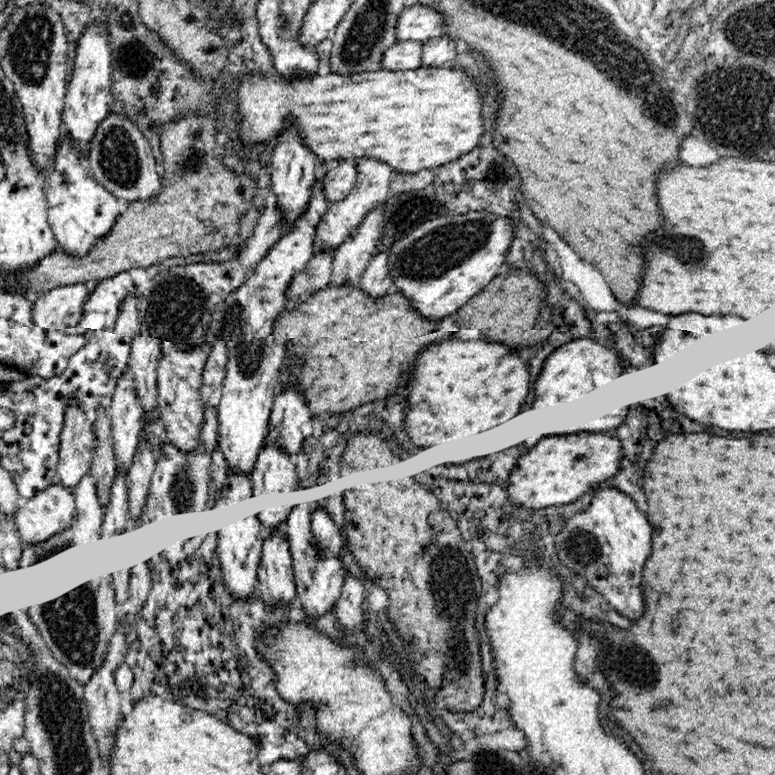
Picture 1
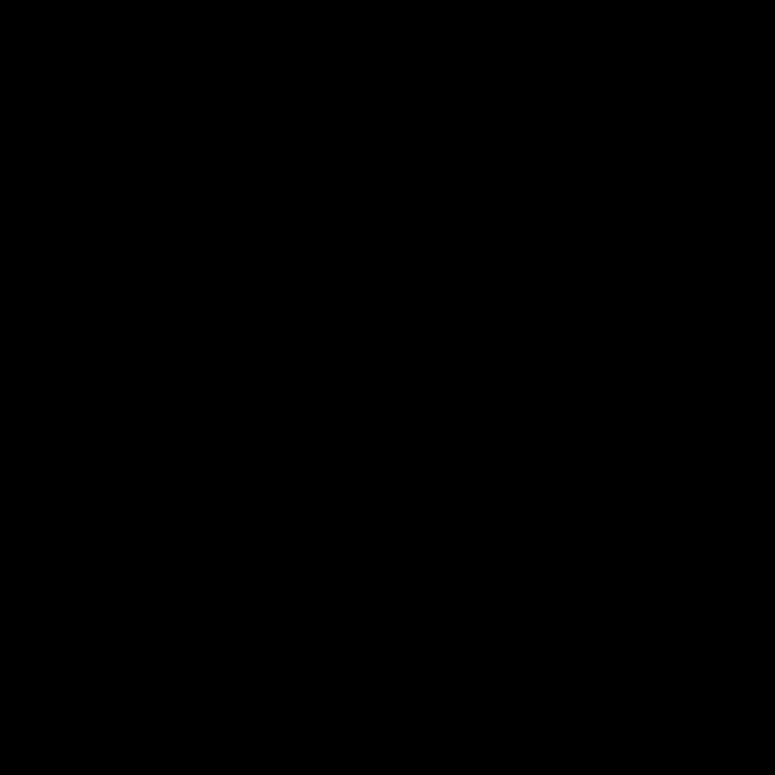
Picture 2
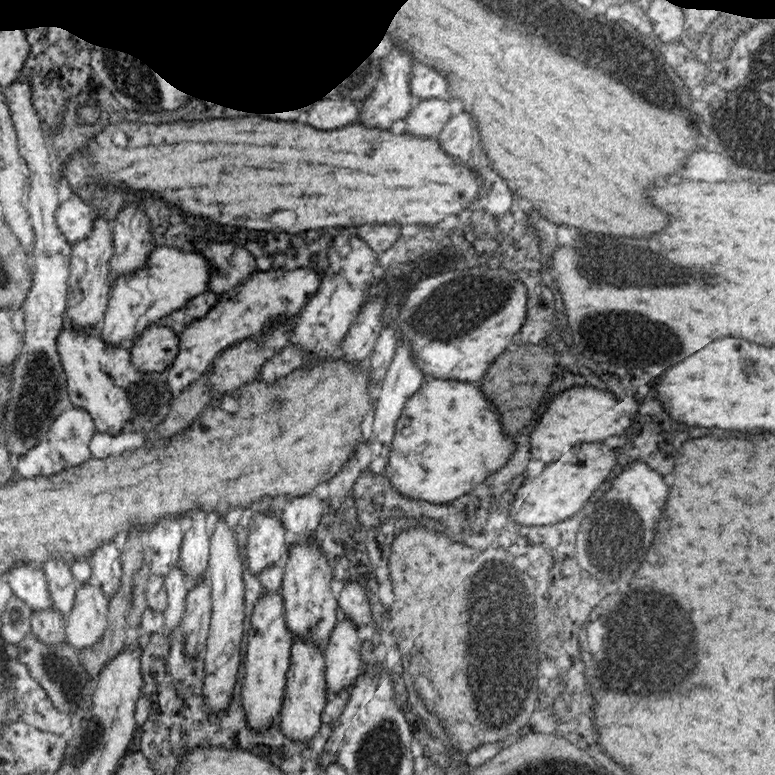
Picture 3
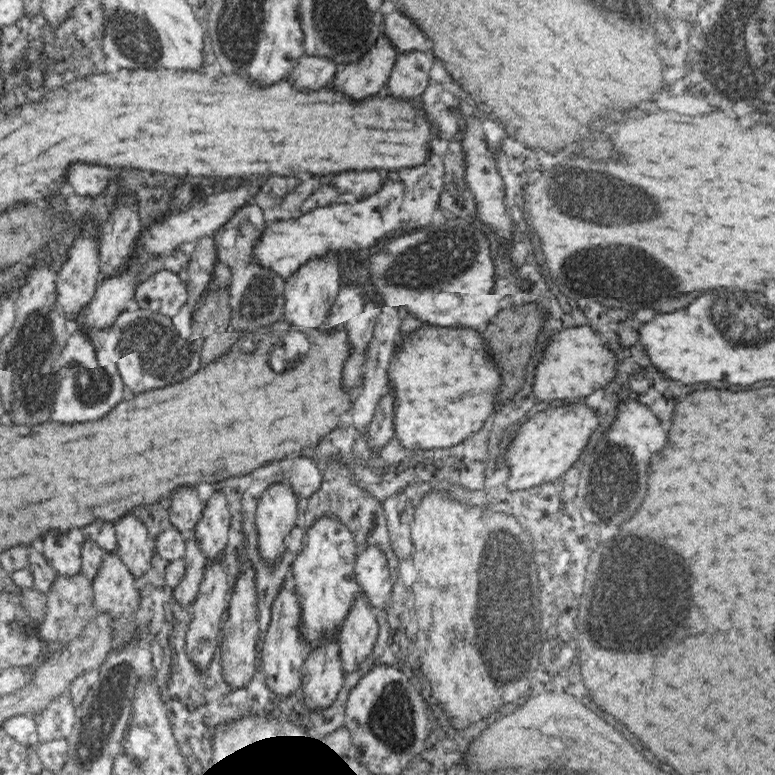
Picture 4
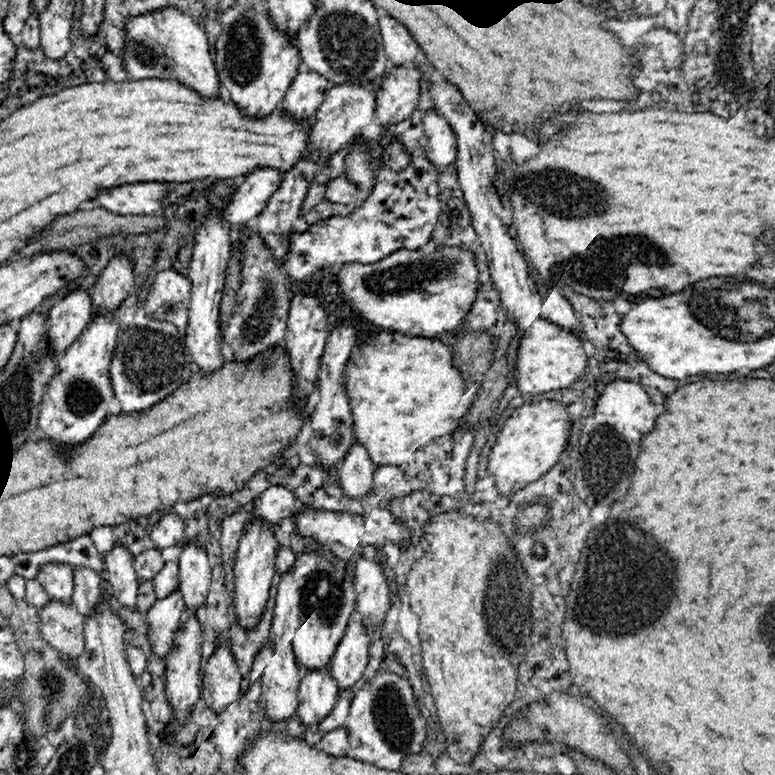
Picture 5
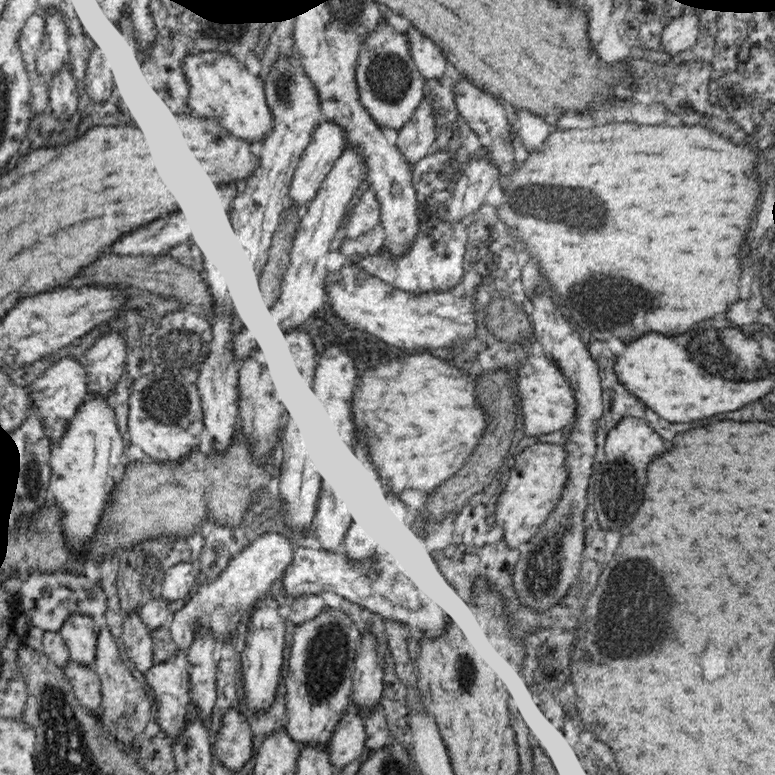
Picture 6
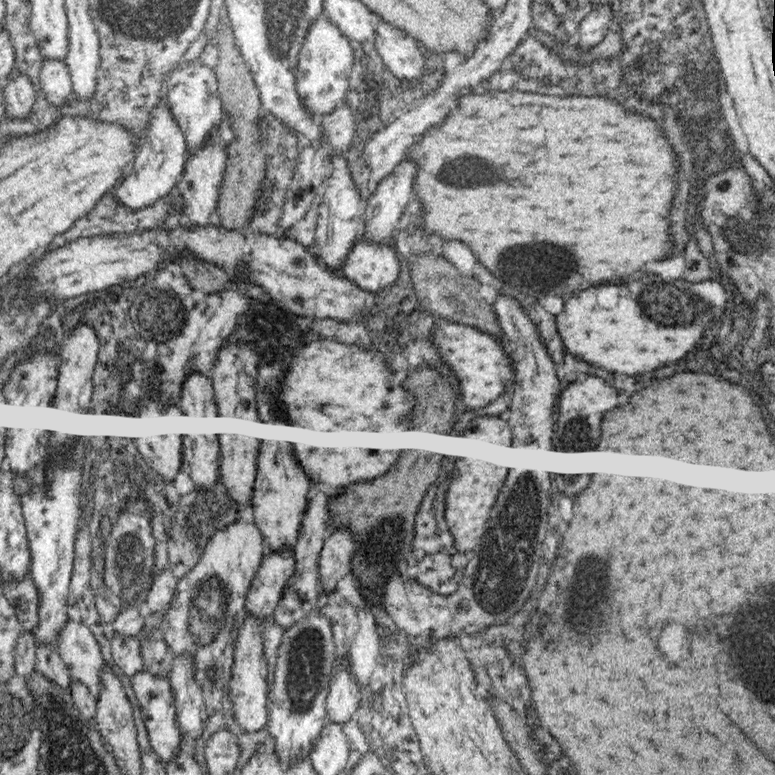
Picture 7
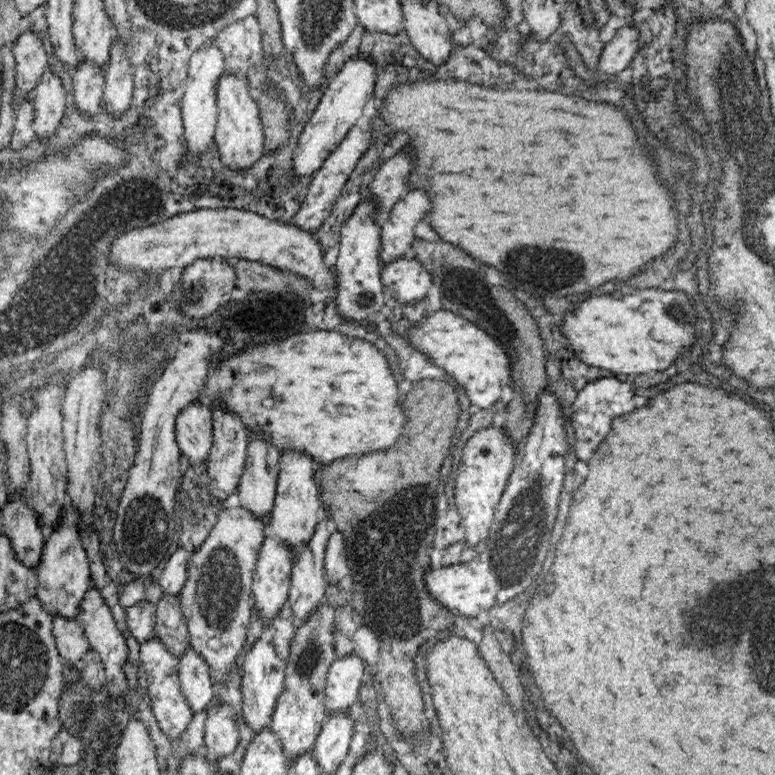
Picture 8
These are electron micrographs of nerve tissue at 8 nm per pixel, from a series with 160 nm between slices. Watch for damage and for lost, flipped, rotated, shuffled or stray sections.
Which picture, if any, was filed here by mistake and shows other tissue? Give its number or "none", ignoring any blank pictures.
none

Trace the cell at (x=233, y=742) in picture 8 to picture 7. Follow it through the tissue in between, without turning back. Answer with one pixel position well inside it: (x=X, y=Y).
(x=222, y=752)

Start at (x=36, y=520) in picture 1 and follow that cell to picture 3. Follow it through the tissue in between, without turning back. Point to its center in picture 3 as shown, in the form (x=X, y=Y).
(x=86, y=623)

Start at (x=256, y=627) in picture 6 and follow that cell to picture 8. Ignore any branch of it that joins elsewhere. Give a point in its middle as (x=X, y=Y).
(x=263, y=674)

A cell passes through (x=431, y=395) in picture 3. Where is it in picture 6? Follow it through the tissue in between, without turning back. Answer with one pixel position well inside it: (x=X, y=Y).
(x=420, y=418)

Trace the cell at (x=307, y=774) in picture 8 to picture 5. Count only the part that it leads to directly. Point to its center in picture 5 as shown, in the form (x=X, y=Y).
(x=318, y=692)

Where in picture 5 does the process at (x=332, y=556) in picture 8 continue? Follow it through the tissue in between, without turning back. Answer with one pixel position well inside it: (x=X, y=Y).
(x=357, y=472)

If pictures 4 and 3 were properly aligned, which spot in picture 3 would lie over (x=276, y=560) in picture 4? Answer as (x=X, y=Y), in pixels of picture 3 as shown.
(x=256, y=615)

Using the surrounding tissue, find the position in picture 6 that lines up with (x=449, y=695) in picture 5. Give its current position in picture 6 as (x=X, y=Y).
(x=455, y=744)

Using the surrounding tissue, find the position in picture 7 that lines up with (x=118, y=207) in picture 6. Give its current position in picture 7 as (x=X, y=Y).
(x=93, y=170)

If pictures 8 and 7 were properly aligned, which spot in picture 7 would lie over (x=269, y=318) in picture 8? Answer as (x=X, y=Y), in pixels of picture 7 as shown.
(x=245, y=335)

